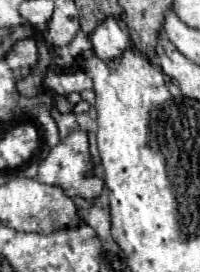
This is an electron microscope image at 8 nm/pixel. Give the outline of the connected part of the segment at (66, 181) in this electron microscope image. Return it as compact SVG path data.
M72 132L66 136L66 140L62 140L58 146L54 146L50 150L50 154L46 156L46 160L40 162L40 168L36 178L44 184L54 184L54 186L62 186L66 190L68 196L82 196L82 198L96 198L102 192L102 180L100 178L86 178L86 172L94 166L88 160L88 136L86 132Z

